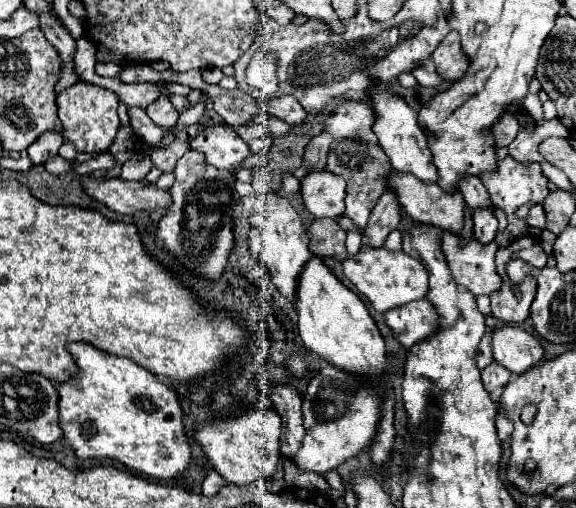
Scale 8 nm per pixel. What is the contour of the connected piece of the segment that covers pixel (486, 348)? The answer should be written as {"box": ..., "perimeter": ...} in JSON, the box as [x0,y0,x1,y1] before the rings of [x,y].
{"box":[476,329,494,369],"perimeter":[[[488,329],[486,335],[482,337],[480,345],[478,345],[476,361],[478,361],[478,367],[480,367],[480,369],[484,369],[488,363],[494,361],[494,357],[492,357],[492,333],[494,333],[494,329]]]}

